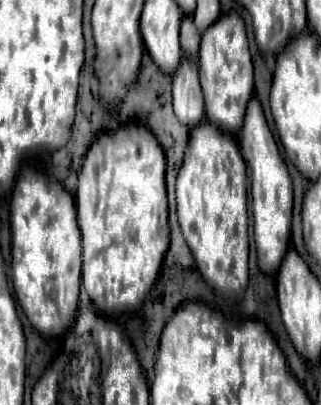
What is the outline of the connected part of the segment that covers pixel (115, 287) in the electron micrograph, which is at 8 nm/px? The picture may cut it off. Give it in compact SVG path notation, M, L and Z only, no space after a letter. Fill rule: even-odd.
M130 122L116 132L104 130L94 138L78 174L76 208L82 232L82 278L86 294L100 314L108 314L110 310L136 312L144 302L146 292L152 288L168 250L166 154L150 128Z

